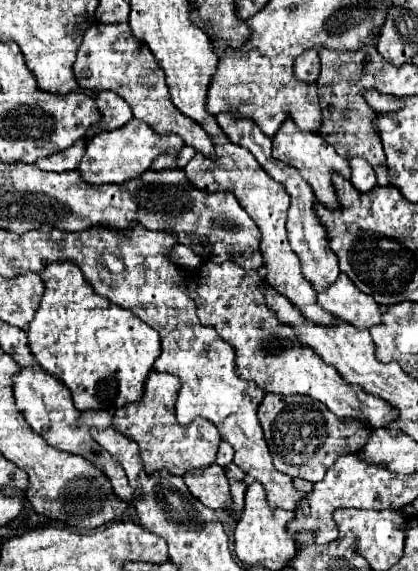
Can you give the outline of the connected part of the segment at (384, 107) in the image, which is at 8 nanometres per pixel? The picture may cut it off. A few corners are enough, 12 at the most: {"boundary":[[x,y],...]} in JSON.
{"boundary":[[376,95],[370,105],[378,113],[396,111],[400,103],[396,97]]}

